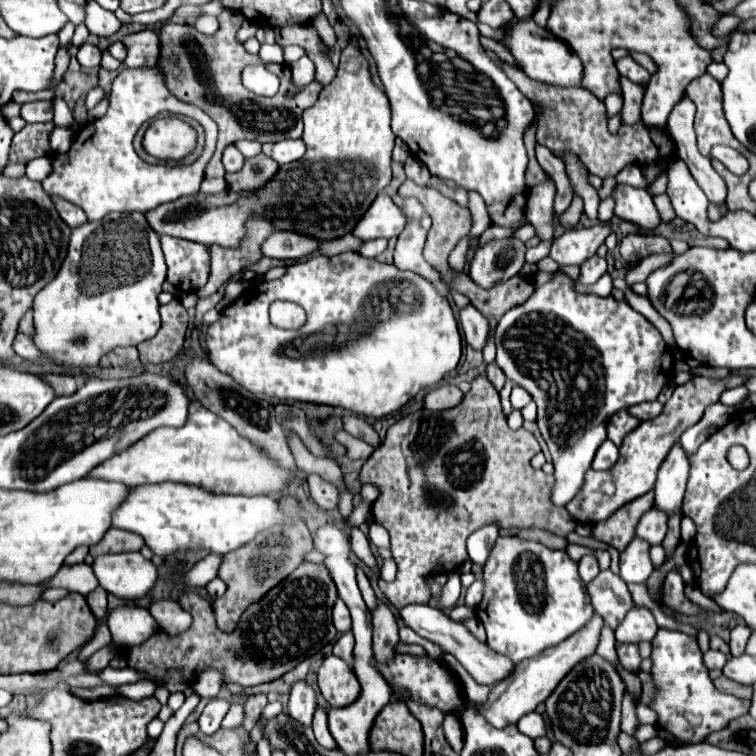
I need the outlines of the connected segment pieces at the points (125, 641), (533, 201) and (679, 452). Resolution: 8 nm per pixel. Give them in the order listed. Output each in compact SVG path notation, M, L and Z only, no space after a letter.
M122 605L108 615L108 629L112 633L112 641L120 649L126 649L152 637L158 631L158 625L148 609Z
M546 179L544 183L530 189L528 205L526 205L526 217L536 227L536 235L542 241L554 239L554 195L556 187L552 179Z
M680 443L672 445L668 457L660 465L658 481L656 481L656 507L666 511L668 515L678 513L682 507L684 491L688 481L688 457Z

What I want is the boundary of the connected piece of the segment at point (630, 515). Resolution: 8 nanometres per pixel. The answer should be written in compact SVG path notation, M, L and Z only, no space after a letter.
M652 491L636 497L634 501L620 507L610 519L596 523L592 527L592 537L616 547L618 551L624 551L626 545L636 535L634 531L636 531L636 525L638 525L640 517L652 507L652 503L654 503L654 493Z

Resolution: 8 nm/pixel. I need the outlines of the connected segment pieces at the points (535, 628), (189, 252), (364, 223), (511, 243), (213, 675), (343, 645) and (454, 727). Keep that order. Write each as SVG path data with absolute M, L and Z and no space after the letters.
M500 535L490 551L490 557L484 565L484 605L476 607L476 615L482 621L488 645L506 657L510 657L514 663L520 663L524 659L530 659L538 653L542 653L548 647L558 645L560 641L568 639L574 631L582 629L594 609L590 605L590 597L586 593L586 585L582 583L578 575L578 563L568 557L566 551L554 551L538 541L526 541L516 535Z
M162 235L162 251L168 265L168 281L182 293L196 293L206 285L210 273L210 253L208 247Z
M380 193L376 201L372 201L372 205L368 207L368 213L364 213L364 217L356 223L352 235L360 237L362 241L372 241L378 237L390 239L398 237L404 225L406 225L404 213L386 193Z
M492 239L476 251L470 263L470 277L480 287L490 289L520 273L520 269L526 263L524 255L526 247L520 239Z
M208 667L197 677L192 688L200 697L214 699L220 693L222 685L224 685L224 679L220 677L220 671L216 667Z
M352 631L344 633L336 645L334 645L334 655L338 655L344 663L348 663L348 667L354 667L354 635Z
M446 715L444 717L444 733L446 733L446 739L452 745L452 749L456 753L460 753L464 735L462 735L462 727L460 727L460 723L458 723L458 719L454 715Z

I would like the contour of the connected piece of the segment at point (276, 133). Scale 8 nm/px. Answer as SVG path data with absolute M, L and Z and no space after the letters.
M164 25L160 29L160 45L162 45L160 47L160 65L162 65L164 75L166 75L168 91L176 99L180 99L184 103L192 103L192 105L200 107L202 111L206 111L220 127L216 153L206 167L206 177L224 177L222 151L224 151L224 147L228 147L228 145L232 145L240 139L252 139L252 141L260 141L260 143L276 143L276 141L282 141L282 139L300 139L302 137L302 111L316 103L320 89L322 89L322 85L318 81L312 81L294 99L286 99L286 91L290 89L290 69L288 69L288 65L268 65L268 69L274 71L280 77L280 91L274 95L274 101L272 101L268 97L260 97L260 95L248 91L242 85L240 73L246 65L254 63L256 57L250 55L240 41L236 41L236 35L210 35L208 37L208 35L198 33L192 25Z

